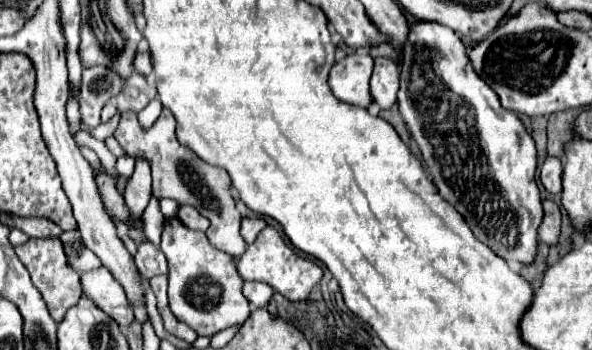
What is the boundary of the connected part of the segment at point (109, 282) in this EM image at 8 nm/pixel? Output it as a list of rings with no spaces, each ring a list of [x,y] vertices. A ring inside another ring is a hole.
[[[105,267],[81,273],[81,285],[85,295],[97,303],[109,317],[113,317],[121,327],[129,327],[133,323],[133,309],[125,299],[125,291],[117,287],[117,281]]]

